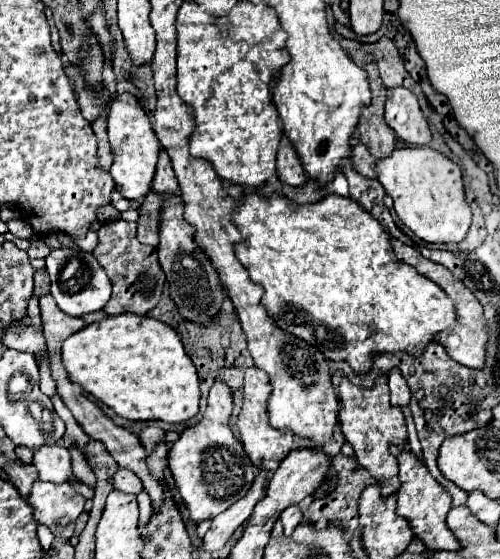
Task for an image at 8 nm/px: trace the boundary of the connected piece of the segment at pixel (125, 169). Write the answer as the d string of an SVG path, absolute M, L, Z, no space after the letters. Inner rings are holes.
M117 94L109 102L109 116L107 116L107 132L109 132L109 142L111 142L111 152L113 152L113 166L111 166L111 176L115 180L115 186L123 192L125 198L143 202L147 192L151 190L153 178L155 178L155 168L161 152L161 144L155 138L151 130L151 122L143 108L139 106L137 98L131 94Z

